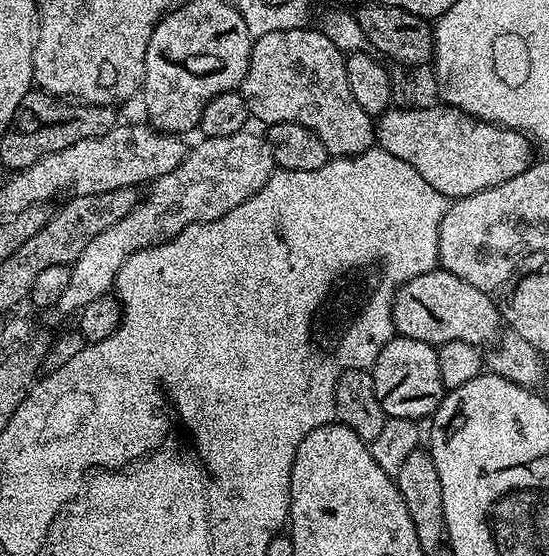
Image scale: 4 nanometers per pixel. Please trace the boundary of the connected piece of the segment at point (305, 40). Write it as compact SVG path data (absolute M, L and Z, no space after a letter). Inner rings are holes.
M321 29L276 31L253 39L250 67L240 92L256 123L295 122L320 136L331 159L355 158L376 142L376 122L356 104L348 82L346 54Z

